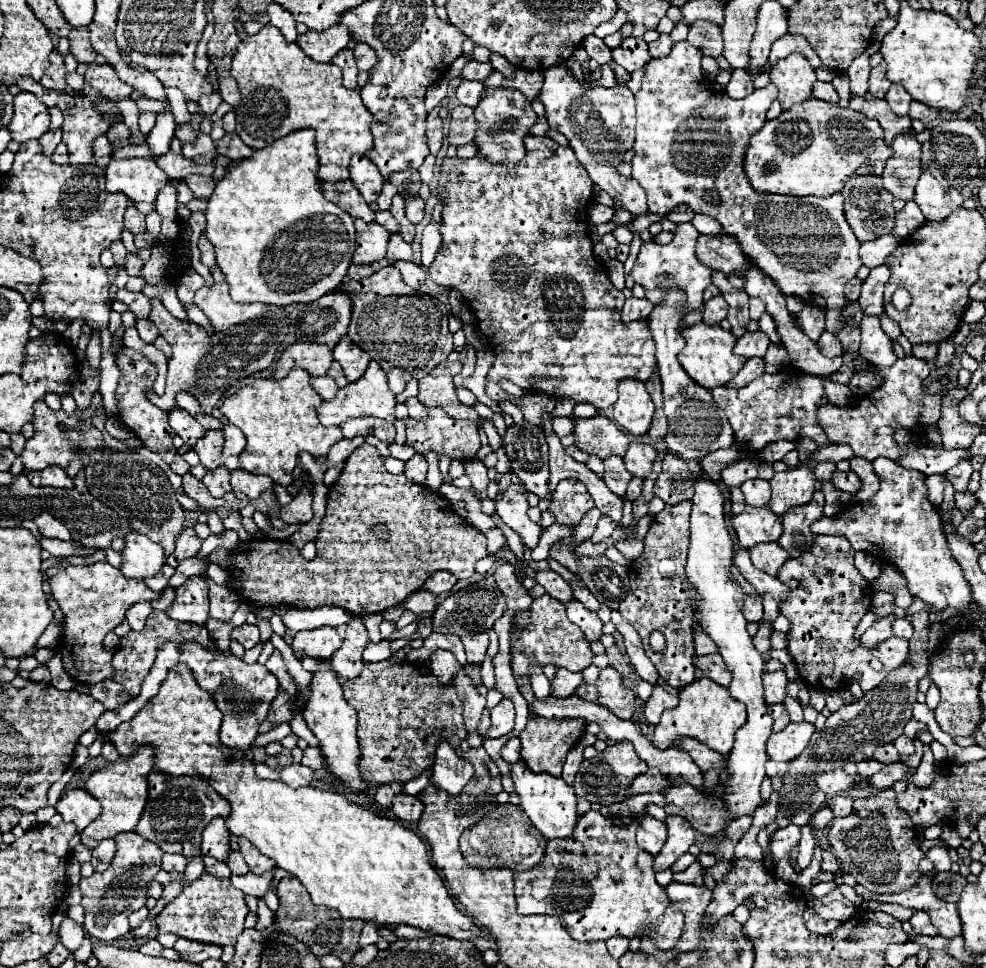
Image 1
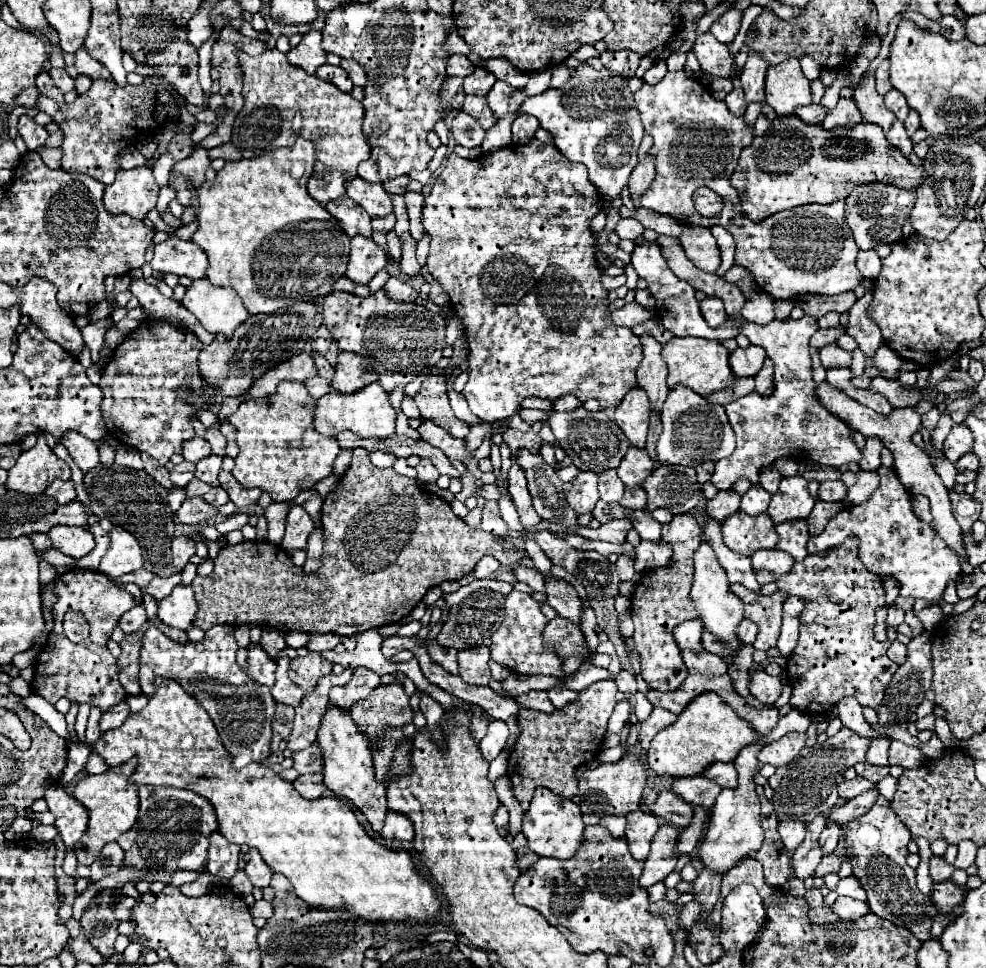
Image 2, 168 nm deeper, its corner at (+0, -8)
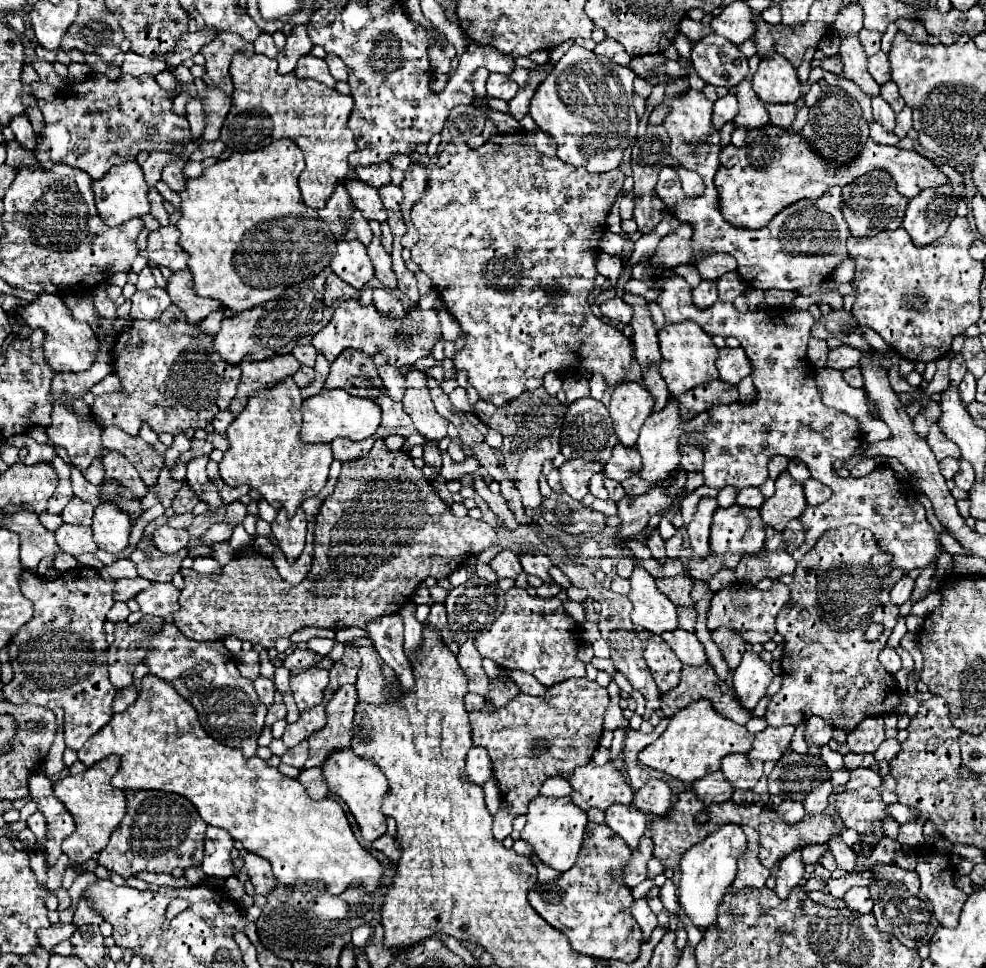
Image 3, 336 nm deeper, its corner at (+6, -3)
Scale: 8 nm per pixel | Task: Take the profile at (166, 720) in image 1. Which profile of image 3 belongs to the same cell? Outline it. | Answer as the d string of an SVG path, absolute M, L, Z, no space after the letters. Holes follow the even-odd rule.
M147 674L141 686L143 688L137 696L137 702L133 702L125 712L113 714L111 722L103 726L97 734L93 734L93 738L89 738L89 742L85 742L85 746L79 750L79 760L85 766L93 766L109 754L117 754L121 758L121 766L113 776L115 788L167 790L189 798L195 804L199 816L209 826L225 828L233 836L233 840L239 840L243 844L245 850L269 860L275 878L285 886L291 886L297 880L319 880L325 882L331 894L341 894L355 882L357 888L361 888L361 892L365 894L373 894L379 890L379 882L385 876L385 866L357 842L339 802L331 798L311 800L303 784L283 776L277 768L267 766L265 760L257 756L247 760L243 758L241 750L229 748L213 740L203 730L203 726L199 726L201 722L193 706L185 698L181 698L181 694L177 694L177 690L173 690L167 682L161 682L161 678Z

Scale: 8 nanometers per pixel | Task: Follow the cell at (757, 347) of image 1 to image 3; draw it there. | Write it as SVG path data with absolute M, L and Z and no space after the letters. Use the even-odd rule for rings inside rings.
M721 348L717 358L719 378L729 384L739 384L747 374L751 374L751 362L745 350L739 348Z

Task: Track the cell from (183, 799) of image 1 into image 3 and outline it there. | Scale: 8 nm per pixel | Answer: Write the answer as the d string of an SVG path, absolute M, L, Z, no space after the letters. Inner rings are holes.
M125 790L127 794L127 814L113 830L109 844L99 854L99 864L117 872L123 878L129 878L141 870L149 872L173 872L173 868L201 866L203 860L203 840L207 824L197 814L197 808L181 794L159 792L159 790Z

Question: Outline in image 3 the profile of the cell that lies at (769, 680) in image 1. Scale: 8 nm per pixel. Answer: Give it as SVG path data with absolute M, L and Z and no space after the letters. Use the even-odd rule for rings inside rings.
M745 652L741 664L733 674L733 690L739 702L747 710L753 710L755 704L765 696L771 680L773 680L771 666L765 664L757 654Z

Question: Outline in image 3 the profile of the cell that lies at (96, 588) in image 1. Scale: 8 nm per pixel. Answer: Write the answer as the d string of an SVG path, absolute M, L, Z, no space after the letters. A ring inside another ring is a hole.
M77 566L73 570L63 572L57 580L49 582L39 582L37 574L23 572L21 580L21 592L33 602L35 614L31 622L27 622L13 642L9 644L9 662L13 666L13 680L3 686L5 700L11 704L37 704L43 708L55 708L61 706L65 710L65 744L73 750L79 750L89 736L93 736L101 726L105 726L113 712L111 712L111 702L115 698L115 688L109 682L107 666L105 666L105 630L103 622L107 620L109 608L115 604L113 592L115 592L115 582L103 580L97 570L89 570L85 566ZM63 608L73 608L73 614L63 628Z

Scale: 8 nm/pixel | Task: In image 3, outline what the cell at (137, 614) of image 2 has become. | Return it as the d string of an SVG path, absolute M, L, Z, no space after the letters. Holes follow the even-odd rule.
M115 602L113 608L111 608L109 614L107 614L107 620L111 620L111 622L125 622L129 614L131 614L131 612L129 612L129 608L127 608L125 602Z

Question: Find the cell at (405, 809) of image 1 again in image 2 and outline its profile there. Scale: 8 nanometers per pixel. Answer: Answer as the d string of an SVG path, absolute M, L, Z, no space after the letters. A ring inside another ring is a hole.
M389 811L385 827L381 831L381 837L385 837L385 839L399 839L399 841L411 841L413 839L411 821L405 815L395 815L393 811Z

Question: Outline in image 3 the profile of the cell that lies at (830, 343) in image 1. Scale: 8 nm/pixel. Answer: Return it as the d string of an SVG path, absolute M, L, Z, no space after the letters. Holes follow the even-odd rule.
M839 346L829 350L829 358L827 358L827 366L829 368L837 368L837 370L847 370L851 366L857 366L861 358L861 352L857 348L851 346Z

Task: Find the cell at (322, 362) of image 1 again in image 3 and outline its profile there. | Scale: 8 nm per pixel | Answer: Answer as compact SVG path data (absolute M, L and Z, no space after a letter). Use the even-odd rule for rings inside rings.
M283 354L271 360L261 360L261 362L249 362L243 360L241 364L241 382L237 384L237 398L233 398L229 410L235 414L241 410L243 402L259 388L269 388L281 382L287 376L293 376L301 364L293 354Z

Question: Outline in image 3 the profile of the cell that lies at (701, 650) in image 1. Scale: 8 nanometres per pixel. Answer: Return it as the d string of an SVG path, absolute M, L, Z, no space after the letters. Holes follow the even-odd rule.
M635 566L631 574L629 600L633 604L631 622L637 630L663 634L679 626L677 608L665 594L657 590L655 578L641 566Z

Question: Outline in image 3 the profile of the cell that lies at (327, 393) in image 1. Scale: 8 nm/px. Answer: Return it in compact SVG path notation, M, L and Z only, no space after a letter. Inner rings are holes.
M301 366L301 368L299 368L299 372L293 376L293 380L295 380L295 384L297 384L299 388L309 386L313 378L315 378L315 370L313 370L313 368L309 368L309 366Z

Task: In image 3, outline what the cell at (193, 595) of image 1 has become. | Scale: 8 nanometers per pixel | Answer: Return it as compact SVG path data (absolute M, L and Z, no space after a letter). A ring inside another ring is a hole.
M171 582L169 584L153 584L151 588L137 594L135 600L139 602L143 614L161 616L161 618L171 616L181 608L179 606L179 590Z

